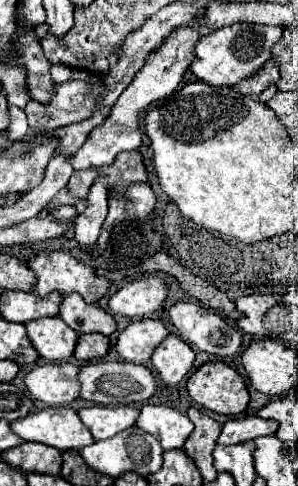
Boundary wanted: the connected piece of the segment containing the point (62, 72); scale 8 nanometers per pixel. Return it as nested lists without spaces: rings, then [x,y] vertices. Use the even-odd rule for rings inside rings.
[[[61,64],[52,65],[50,69],[51,78],[56,84],[58,84],[58,79],[70,79],[71,74],[72,69]]]

